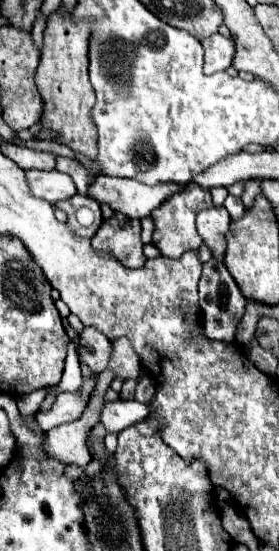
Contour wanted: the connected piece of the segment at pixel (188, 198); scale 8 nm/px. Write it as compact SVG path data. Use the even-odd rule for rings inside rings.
M189 184L183 192L173 194L157 210L153 210L151 212L151 216L155 220L153 244L159 248L159 252L163 256L167 256L167 258L179 258L187 250L197 250L203 244L203 240L201 240L201 236L195 230L195 216L197 216L199 210L211 208L211 206L213 206L213 202L211 202L209 190L203 190L197 184L193 184L193 186Z

